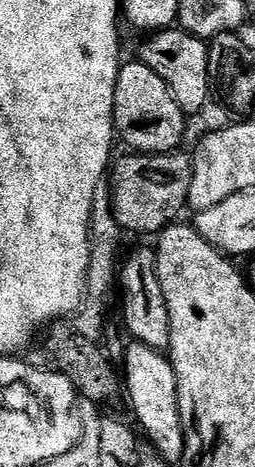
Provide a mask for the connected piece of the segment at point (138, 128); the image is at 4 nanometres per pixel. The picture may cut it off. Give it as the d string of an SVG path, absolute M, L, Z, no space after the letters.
M136 59L133 65L128 63L121 64L120 74L116 80L116 90L114 91L114 111L112 120L114 122L115 132L129 145L129 150L137 154L145 153L170 153L181 148L184 141L184 121L186 114L180 110L180 105L174 99L174 95L168 90L168 84L165 83L150 67L146 67L144 62Z

